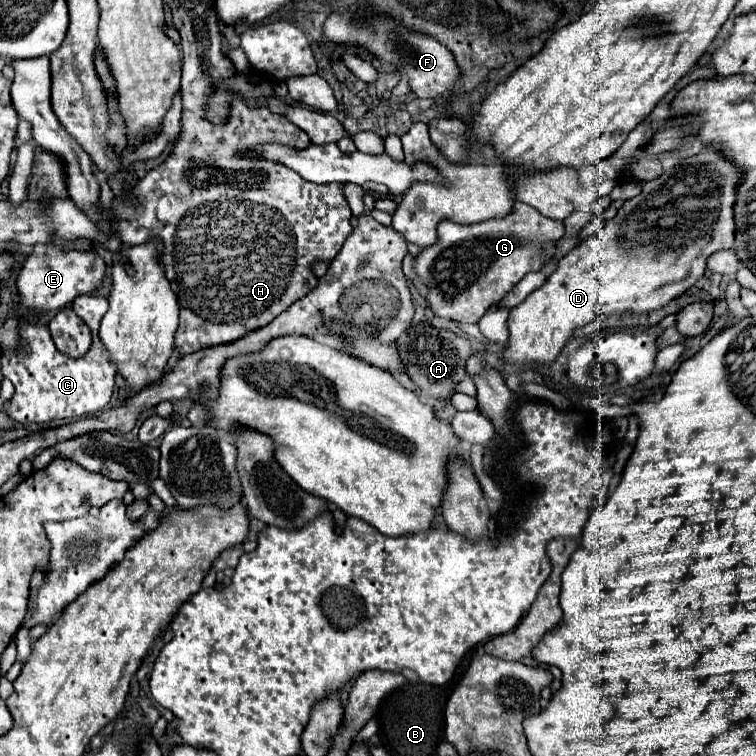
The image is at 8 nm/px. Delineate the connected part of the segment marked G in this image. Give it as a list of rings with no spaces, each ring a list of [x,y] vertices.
[[[516,201],[514,211],[502,219],[488,219],[474,225],[454,225],[454,223],[440,223],[438,225],[438,243],[422,249],[416,257],[414,271],[420,279],[430,287],[428,305],[430,309],[446,319],[458,323],[478,323],[478,319],[496,305],[512,287],[530,271],[542,271],[542,267],[550,261],[542,255],[542,247],[548,241],[558,241],[564,235],[564,223],[560,220],[548,219],[534,207]]]

